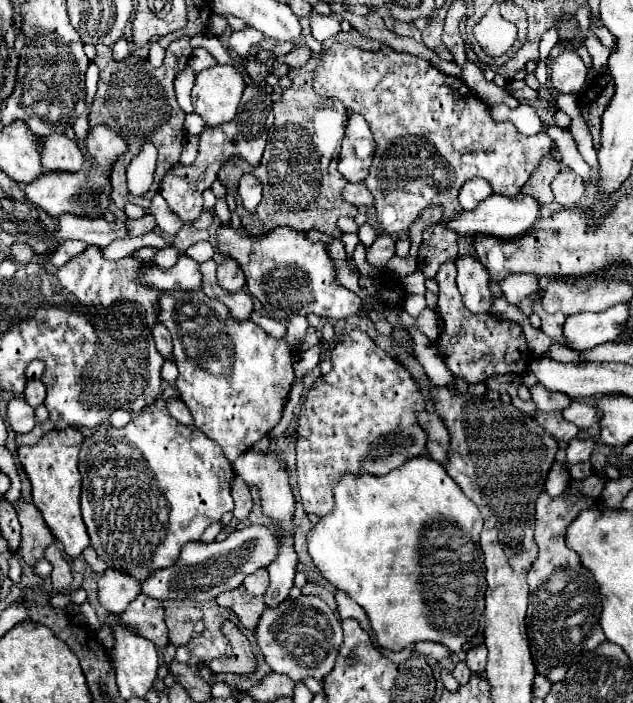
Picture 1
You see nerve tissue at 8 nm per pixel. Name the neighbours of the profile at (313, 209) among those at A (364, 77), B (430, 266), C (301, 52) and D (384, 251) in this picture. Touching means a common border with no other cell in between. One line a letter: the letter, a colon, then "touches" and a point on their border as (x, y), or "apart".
A: touches (338, 101)
B: apart
C: touches (303, 65)
D: apart

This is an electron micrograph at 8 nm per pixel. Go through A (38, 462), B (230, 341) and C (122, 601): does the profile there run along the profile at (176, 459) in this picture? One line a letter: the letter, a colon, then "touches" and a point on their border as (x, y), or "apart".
A: touches (81, 491)
B: touches (214, 441)
C: touches (125, 574)

